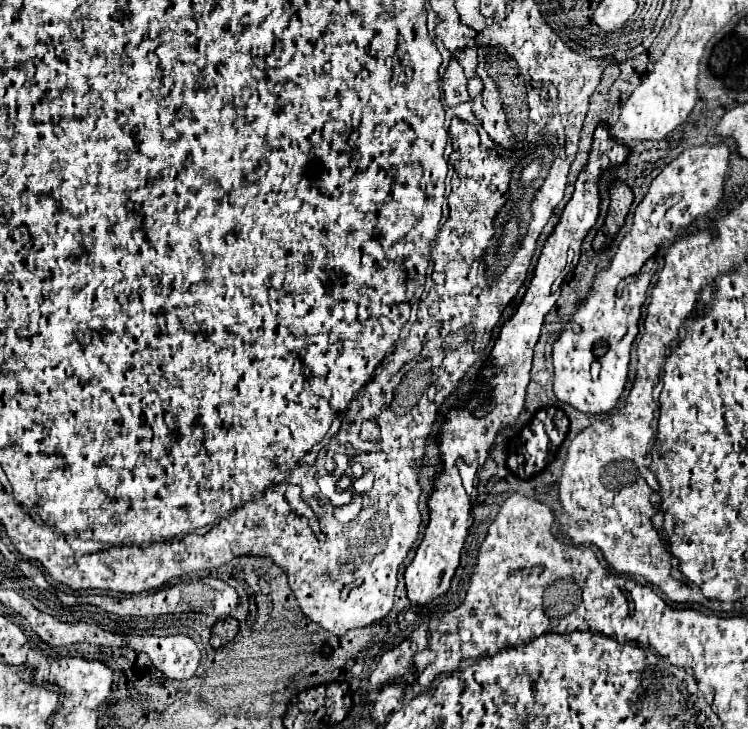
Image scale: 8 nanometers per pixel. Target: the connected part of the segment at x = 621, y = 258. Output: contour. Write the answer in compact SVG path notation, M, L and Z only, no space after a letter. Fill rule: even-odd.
M726 143L716 145L694 145L684 149L674 161L670 161L660 175L650 183L650 189L642 203L634 213L634 225L630 229L630 237L624 237L610 267L596 275L594 287L586 297L586 303L576 309L570 319L570 325L564 329L560 339L552 347L554 357L554 395L582 413L608 413L616 407L618 399L624 393L628 365L630 365L630 349L632 341L638 335L638 319L642 315L642 305L646 301L648 283L653 273L644 273L642 267L648 259L652 259L662 241L674 241L692 221L704 217L710 209L718 207L724 199L724 185L730 175L730 147Z

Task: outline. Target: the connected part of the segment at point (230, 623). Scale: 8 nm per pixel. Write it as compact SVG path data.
M234 617L220 619L220 621L218 621L218 623L212 627L210 645L218 649L218 647L222 647L222 645L230 643L230 641L236 637L238 629L240 629L240 623L238 623L238 619L234 619Z

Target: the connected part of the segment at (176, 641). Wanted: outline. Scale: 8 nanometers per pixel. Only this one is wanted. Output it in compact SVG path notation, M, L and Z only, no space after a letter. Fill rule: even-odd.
M140 635L132 637L128 645L136 651L148 653L154 667L162 671L168 679L188 679L194 675L200 663L200 649L188 635L172 637Z

